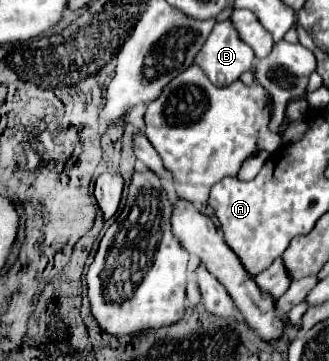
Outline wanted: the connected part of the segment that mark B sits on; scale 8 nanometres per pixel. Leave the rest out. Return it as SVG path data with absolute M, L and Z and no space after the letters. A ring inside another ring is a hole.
M223 20L211 30L203 50L195 58L195 64L203 68L215 86L225 86L251 70L253 58L253 50L239 38L233 22Z

